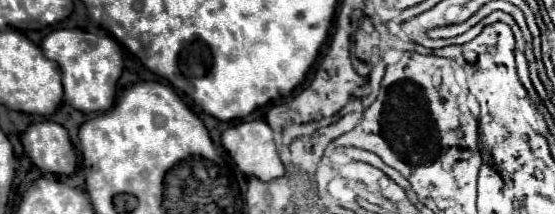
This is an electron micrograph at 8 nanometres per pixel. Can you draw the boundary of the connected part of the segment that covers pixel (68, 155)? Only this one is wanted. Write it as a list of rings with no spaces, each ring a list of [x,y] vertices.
[[[53,121],[31,123],[21,135],[21,143],[31,161],[55,175],[71,175],[77,167],[77,155],[69,141],[67,129]]]

